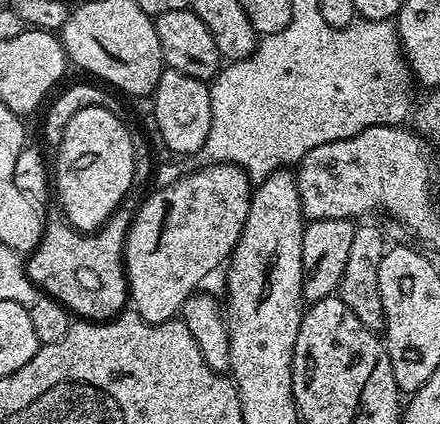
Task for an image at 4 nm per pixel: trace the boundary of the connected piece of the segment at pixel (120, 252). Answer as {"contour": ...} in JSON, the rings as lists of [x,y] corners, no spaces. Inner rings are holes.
{"contour":[[[139,132],[133,134],[133,147],[135,148],[135,160],[137,161],[133,173],[133,186],[125,194],[124,202],[101,225],[100,230],[82,232],[74,230],[72,226],[61,220],[58,220],[58,222],[46,221],[45,233],[41,236],[41,243],[27,258],[28,276],[38,291],[44,292],[57,302],[62,302],[66,310],[85,320],[109,320],[122,313],[127,306],[125,238],[129,235],[129,225],[133,223],[133,217],[137,214],[137,207],[141,205],[143,195],[146,193],[147,187],[145,185],[149,182],[149,173],[153,170],[153,162],[149,159],[149,146],[145,143],[144,136]]]}

